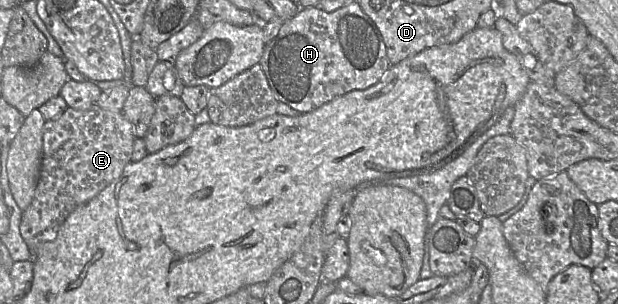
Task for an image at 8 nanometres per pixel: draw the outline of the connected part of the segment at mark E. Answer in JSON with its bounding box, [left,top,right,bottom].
[20,104,134,255]

